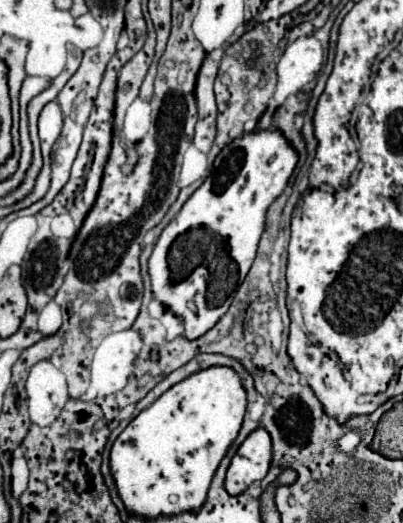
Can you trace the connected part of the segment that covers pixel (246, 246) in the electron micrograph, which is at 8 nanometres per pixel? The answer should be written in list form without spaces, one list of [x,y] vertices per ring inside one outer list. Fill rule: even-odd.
[[[280,131],[240,137],[234,145],[222,149],[210,177],[162,231],[148,261],[152,297],[182,319],[188,341],[208,333],[228,311],[234,291],[256,257],[266,209],[284,191],[296,163],[298,155]],[[188,303],[194,303],[198,315],[188,309]]]

